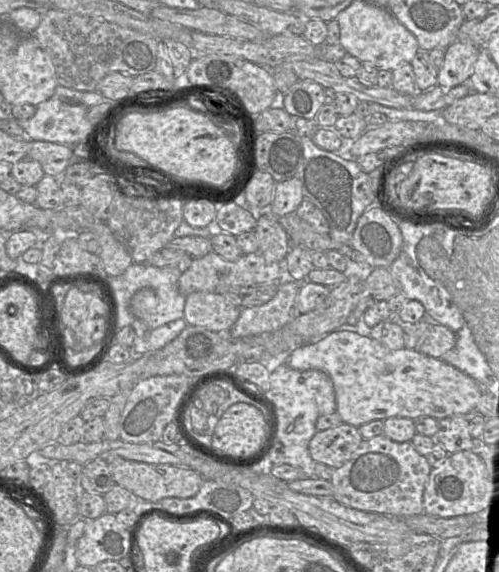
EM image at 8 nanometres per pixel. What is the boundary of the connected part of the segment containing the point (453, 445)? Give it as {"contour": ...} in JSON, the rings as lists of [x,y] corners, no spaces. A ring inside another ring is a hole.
{"contour":[[[472,413],[453,415],[439,420],[435,442],[449,453],[471,449],[473,437],[470,433]]]}

